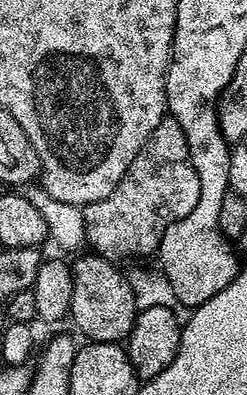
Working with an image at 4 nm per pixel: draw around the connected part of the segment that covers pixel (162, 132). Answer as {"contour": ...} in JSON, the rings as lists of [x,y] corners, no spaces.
{"contour":[[[166,116],[158,128],[150,132],[150,140],[146,140],[138,156],[134,156],[114,192],[83,207],[85,243],[95,253],[113,260],[155,255],[169,224],[194,212],[199,191],[198,176],[188,161],[186,132],[182,132],[176,118]]]}

